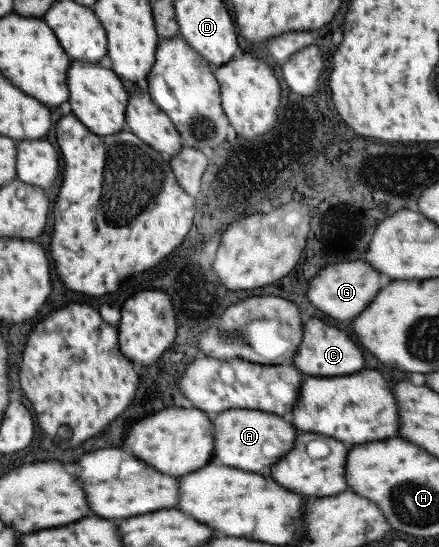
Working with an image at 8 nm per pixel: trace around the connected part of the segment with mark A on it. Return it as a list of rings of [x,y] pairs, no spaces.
[[[225,410],[211,418],[213,428],[214,462],[225,467],[257,472],[271,466],[275,460],[293,446],[293,426],[279,416],[257,412],[257,410]]]

